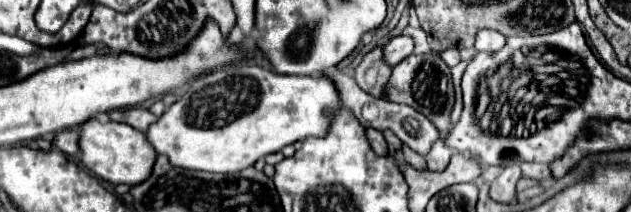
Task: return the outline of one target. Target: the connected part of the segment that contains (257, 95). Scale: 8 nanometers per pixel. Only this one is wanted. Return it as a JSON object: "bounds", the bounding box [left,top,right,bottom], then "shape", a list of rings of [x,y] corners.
{"bounds":[146,65,340,173],"shape":[[[228,65],[198,77],[190,89],[148,129],[146,137],[158,153],[168,155],[174,167],[208,171],[208,173],[234,173],[252,167],[258,159],[282,151],[282,147],[306,137],[322,137],[330,127],[330,117],[340,107],[340,95],[334,81],[326,75],[300,77],[278,75],[256,65]]]}

